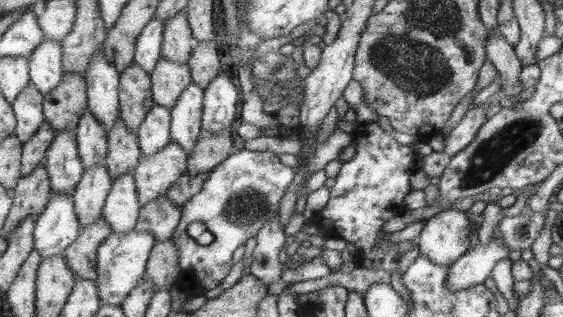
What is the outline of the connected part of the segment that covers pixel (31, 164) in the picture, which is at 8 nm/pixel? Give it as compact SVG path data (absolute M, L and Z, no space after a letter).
M45 121L31 139L22 144L23 175L33 173L40 168L47 159L47 149L51 146L52 139L56 136L56 131Z

